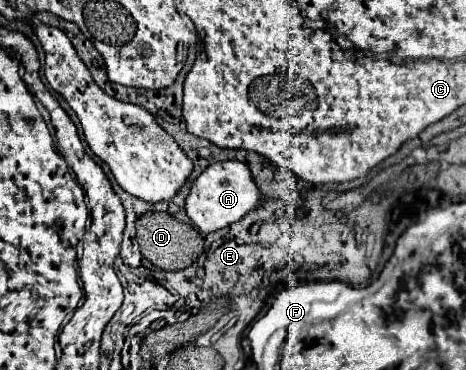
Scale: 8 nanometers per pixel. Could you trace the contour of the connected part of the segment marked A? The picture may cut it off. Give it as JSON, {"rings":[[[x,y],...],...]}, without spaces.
{"rings":[[[228,160],[228,162],[216,162],[210,164],[194,182],[190,188],[190,194],[186,198],[186,214],[190,216],[192,224],[208,234],[216,232],[224,226],[230,226],[238,222],[246,212],[250,212],[260,200],[260,192],[252,180],[252,174],[246,164]]]}

